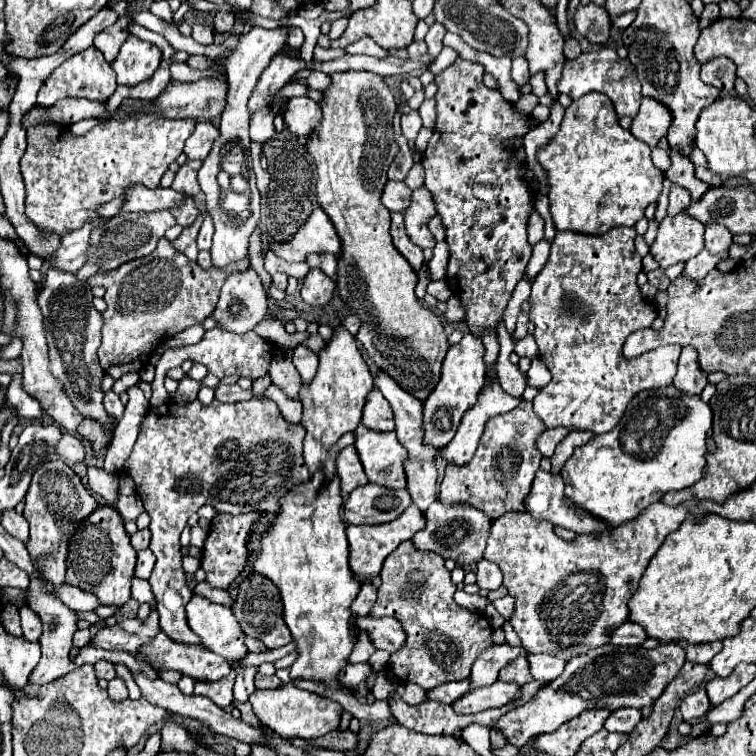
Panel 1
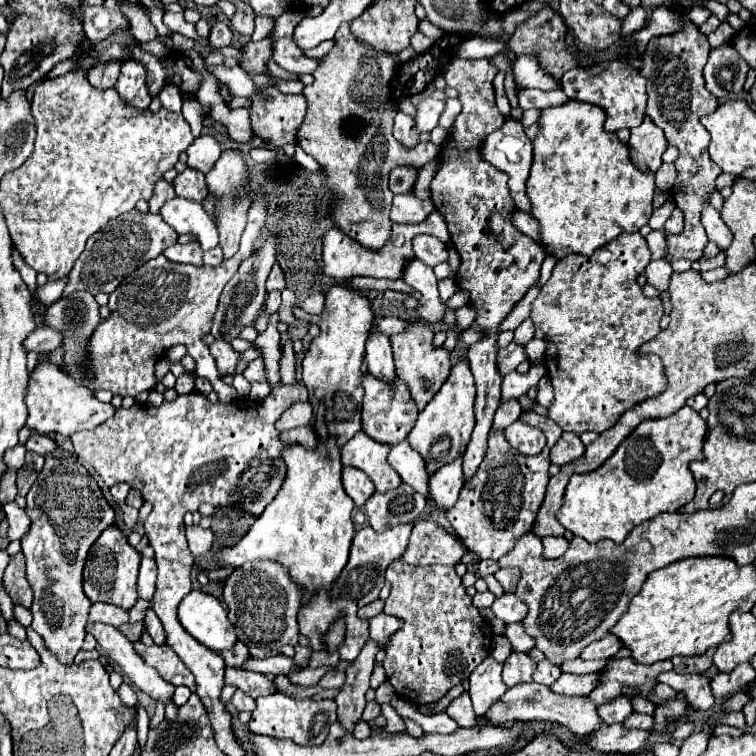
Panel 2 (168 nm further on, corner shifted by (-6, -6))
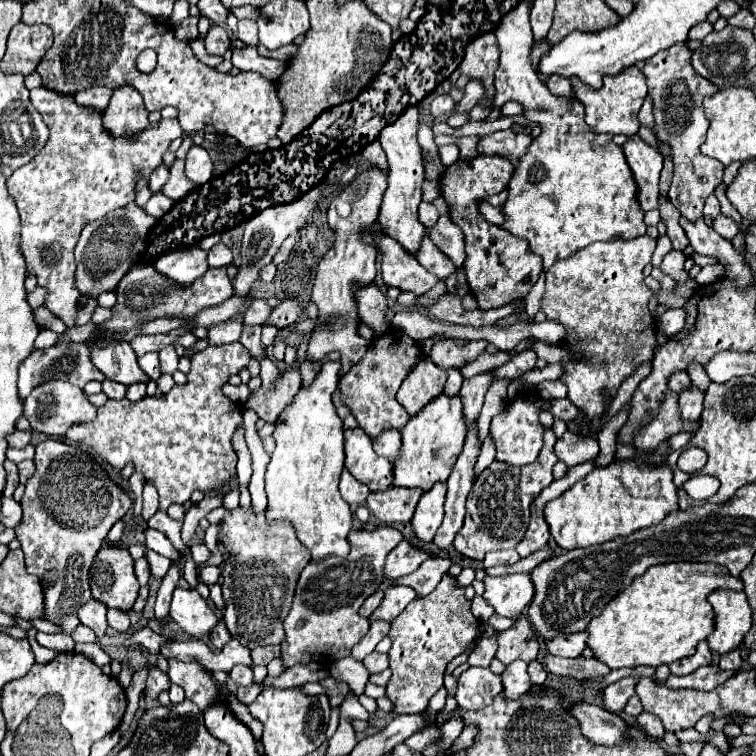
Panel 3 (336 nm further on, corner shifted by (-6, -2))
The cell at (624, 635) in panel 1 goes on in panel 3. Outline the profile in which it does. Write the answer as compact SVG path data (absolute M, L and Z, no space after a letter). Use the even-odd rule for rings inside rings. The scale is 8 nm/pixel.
M576 632L568 636L556 636L554 640L546 640L546 650L554 656L562 658L578 658L586 646L588 632Z

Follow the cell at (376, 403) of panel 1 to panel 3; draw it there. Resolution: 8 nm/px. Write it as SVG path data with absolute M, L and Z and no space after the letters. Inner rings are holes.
M388 328L388 332L370 342L366 356L358 364L354 364L350 372L340 380L344 402L350 406L354 418L358 420L358 426L364 428L370 438L376 438L380 432L384 432L384 428L402 430L410 420L408 412L404 412L402 404L396 400L396 392L406 376L406 370L410 370L418 358L420 344L408 338L402 330Z

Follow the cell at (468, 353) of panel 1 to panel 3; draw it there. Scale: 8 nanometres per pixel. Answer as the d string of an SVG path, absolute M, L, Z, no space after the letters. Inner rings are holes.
M442 392L402 428L402 458L394 464L394 486L430 490L432 484L446 480L462 452L464 438L466 420L462 400L460 396L448 396Z

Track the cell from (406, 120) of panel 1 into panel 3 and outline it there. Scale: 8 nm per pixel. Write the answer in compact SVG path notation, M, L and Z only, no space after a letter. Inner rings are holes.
M438 94L438 96L430 102L430 114L432 114L434 118L440 118L440 116L452 112L452 108L454 108L454 100L452 100L448 94Z

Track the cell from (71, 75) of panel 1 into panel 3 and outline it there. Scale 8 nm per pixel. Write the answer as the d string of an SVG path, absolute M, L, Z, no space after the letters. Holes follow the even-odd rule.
M38 86L30 90L30 100L50 128L50 138L40 154L36 154L28 164L12 172L12 176L8 178L8 194L12 194L22 220L20 248L26 258L26 270L36 274L38 284L48 290L48 298L44 302L48 310L54 312L60 320L64 320L66 326L74 326L76 300L80 296L78 288L74 286L74 246L80 238L82 228L88 222L106 216L110 210L124 208L124 204L134 202L138 176L150 178L152 170L162 164L162 156L168 152L172 140L180 138L184 132L178 118L162 118L158 124L150 124L148 128L144 128L144 132L138 132L132 140L128 140L126 136L112 136L106 128L102 128L104 112L92 112L92 108L88 110L76 104L74 94L68 96L60 92L50 92L50 88Z

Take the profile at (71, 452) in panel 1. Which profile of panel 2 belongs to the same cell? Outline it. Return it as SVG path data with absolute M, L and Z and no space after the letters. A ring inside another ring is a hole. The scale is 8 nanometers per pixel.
M32 434L28 440L26 440L26 450L32 450L36 454L42 454L42 456L48 456L48 454L54 454L56 450L56 442L50 440L48 436L42 436L42 434Z

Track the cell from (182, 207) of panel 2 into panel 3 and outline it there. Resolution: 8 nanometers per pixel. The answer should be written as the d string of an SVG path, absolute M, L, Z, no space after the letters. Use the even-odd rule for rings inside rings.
M158 192L158 194L152 194L152 198L146 202L144 210L150 216L160 218L160 216L164 216L164 212L168 212L168 208L172 208L172 204L176 204L176 200L168 200L168 196L164 196L162 192Z

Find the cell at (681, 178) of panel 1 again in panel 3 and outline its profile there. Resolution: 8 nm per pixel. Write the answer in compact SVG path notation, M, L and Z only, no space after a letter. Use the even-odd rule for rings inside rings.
M718 214L718 216L714 218L712 228L714 228L722 238L726 238L726 240L732 240L732 238L736 236L736 232L738 232L738 224L736 224L732 218L724 216L724 214Z

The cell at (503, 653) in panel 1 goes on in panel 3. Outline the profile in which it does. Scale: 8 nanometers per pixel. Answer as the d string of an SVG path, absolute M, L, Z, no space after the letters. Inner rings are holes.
M468 668L458 678L456 702L464 710L480 710L502 692L502 678L490 668Z

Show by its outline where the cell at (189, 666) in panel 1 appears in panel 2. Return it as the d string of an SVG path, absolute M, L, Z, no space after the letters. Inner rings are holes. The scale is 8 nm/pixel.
M226 668L224 680L226 680L226 684L232 684L232 686L240 688L248 696L252 696L254 700L258 696L268 696L268 694L274 694L278 690L276 684L270 682L264 674L246 672L246 670L240 670L240 668Z

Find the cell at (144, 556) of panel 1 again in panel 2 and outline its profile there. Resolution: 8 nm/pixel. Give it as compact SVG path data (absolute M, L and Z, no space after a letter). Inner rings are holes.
M142 556L140 562L140 576L138 576L138 594L144 600L152 600L156 590L156 562Z

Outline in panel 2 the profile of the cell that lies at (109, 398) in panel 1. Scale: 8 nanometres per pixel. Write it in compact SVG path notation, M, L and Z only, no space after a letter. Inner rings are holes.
M38 364L30 374L26 406L30 412L26 426L36 430L38 434L58 432L62 436L72 436L74 432L80 430L92 430L106 422L116 412L110 404L98 402L94 394L88 392L88 388L80 386L68 374L60 372L60 368L52 368L52 364Z

